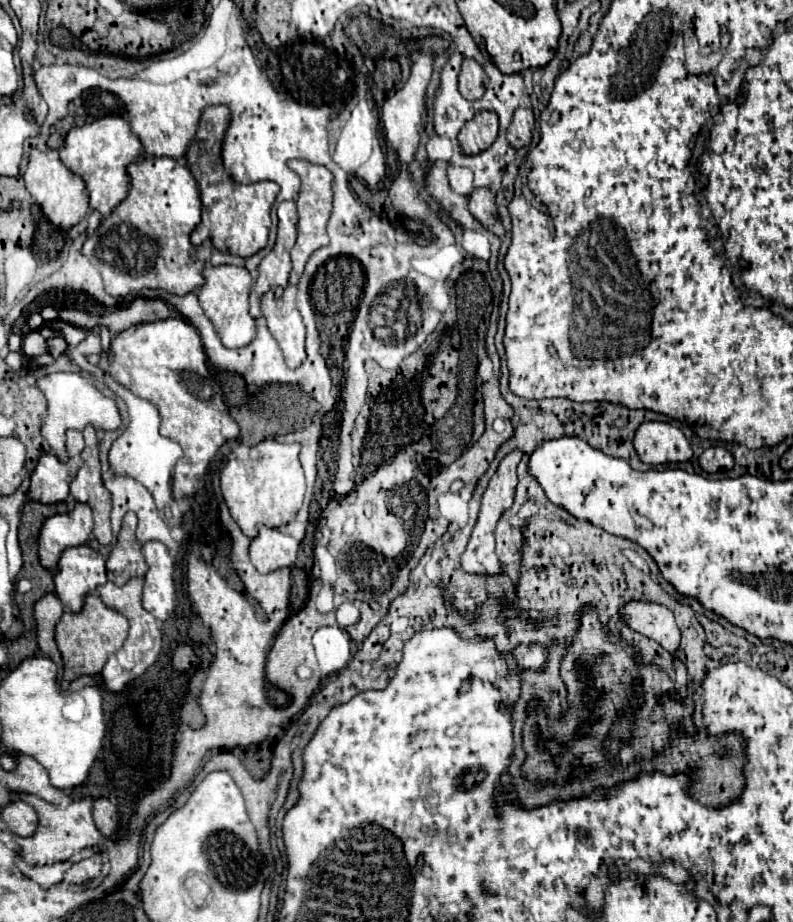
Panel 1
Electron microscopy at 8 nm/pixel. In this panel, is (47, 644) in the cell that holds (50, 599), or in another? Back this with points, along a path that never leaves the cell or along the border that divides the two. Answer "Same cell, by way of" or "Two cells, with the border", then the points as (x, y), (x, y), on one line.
Same cell, by way of (52, 622)

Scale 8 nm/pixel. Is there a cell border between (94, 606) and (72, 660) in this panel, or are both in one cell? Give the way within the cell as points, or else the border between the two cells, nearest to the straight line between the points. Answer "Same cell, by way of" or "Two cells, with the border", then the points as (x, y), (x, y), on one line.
Same cell, by way of (68, 653)

